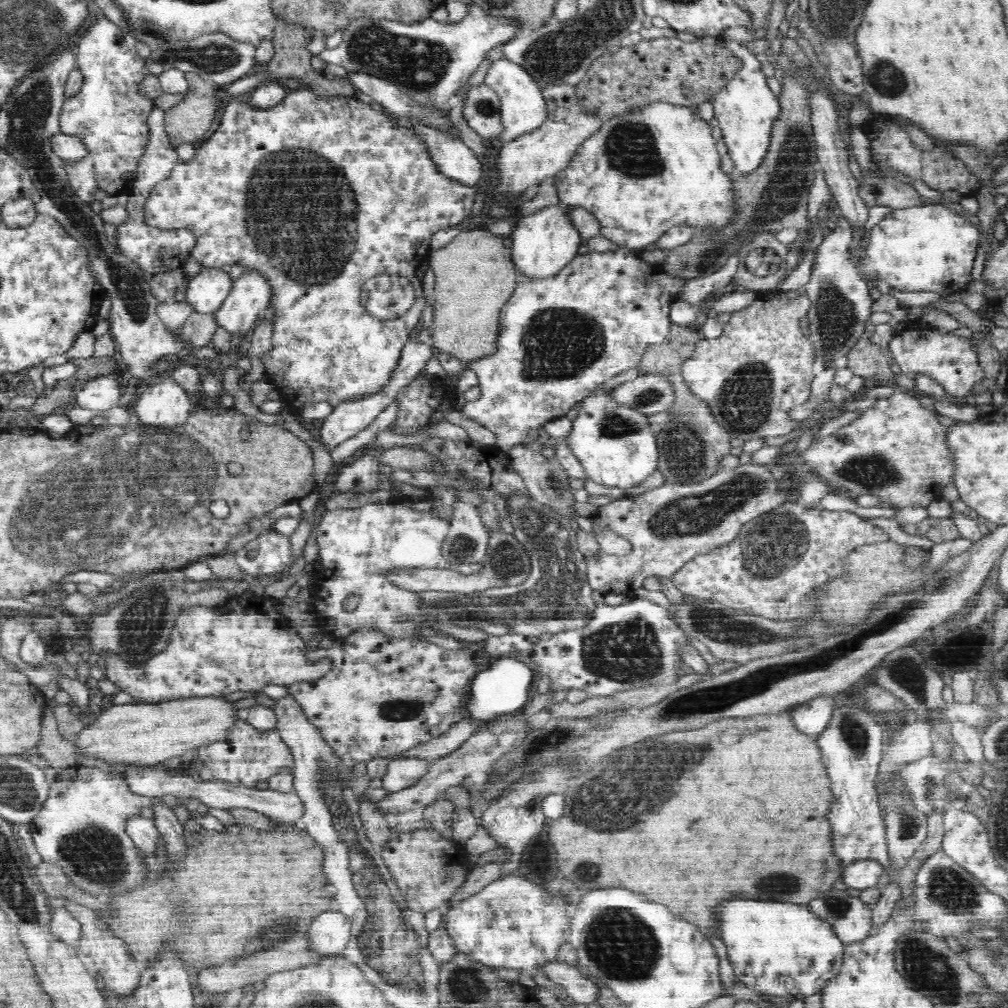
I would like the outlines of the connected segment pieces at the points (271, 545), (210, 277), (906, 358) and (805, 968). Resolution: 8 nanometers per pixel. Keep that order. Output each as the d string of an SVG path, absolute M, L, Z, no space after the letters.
M270 532L247 542L233 555L240 570L252 579L287 571L292 563L290 552L289 537Z
M203 268L188 284L188 300L194 311L200 314L212 314L222 304L233 286L232 279L224 270Z
M904 330L889 342L889 356L896 360L902 374L910 378L926 375L942 385L952 396L962 400L972 386L984 378L984 371L978 364L978 353L970 346L968 338L958 338L952 334L938 334L932 330Z
M726 900L718 908L720 937L726 945L730 965L739 982L754 988L761 996L784 997L792 1001L821 993L823 988L839 976L843 966L845 945L838 939L832 925L816 916L806 904L760 902L760 900Z

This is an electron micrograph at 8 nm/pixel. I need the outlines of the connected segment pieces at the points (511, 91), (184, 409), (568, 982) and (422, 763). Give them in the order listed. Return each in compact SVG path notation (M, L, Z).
M505 56L502 57L491 64L484 82L496 92L500 99L503 130L499 134L502 142L511 141L532 132L546 122L548 112L541 86L519 64L510 62Z
M160 374L144 394L138 395L134 408L141 424L175 428L186 424L190 412L195 409L195 401L173 376Z
M558 961L547 963L541 967L541 975L554 981L556 985L562 985L571 1001L586 1006L598 1001L598 985L588 980L574 965L566 965Z
M416 757L392 759L387 764L385 775L381 778L382 787L391 793L410 788L428 772L431 762Z

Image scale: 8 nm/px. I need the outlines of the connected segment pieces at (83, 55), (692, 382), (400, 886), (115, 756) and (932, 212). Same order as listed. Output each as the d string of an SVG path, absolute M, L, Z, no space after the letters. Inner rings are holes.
M98 12L95 23L76 44L77 67L82 71L83 84L74 96L65 99L59 124L62 133L75 136L86 146L87 154L82 160L64 162L64 166L75 194L82 202L90 204L105 196L118 196L134 180L150 136L147 118L155 104L138 89L138 82L150 71L138 54L133 34Z
M804 290L766 292L746 308L732 313L730 321L723 327L722 336L717 339L701 337L691 356L682 362L682 374L691 394L710 407L711 414L730 438L748 441L784 436L796 428L798 422L790 417L790 412L810 398L816 373L814 345L802 334L799 325L799 319L807 316L810 307L811 302Z
M430 828L396 834L385 842L381 851L384 864L393 876L397 890L406 899L408 908L422 914L440 908L465 883L472 867L467 855L463 845Z
M191 697L158 704L112 705L79 733L76 746L84 756L136 766L158 765L158 762L178 756L188 759L190 750L222 741L235 718L243 716L232 703L224 697Z
M928 203L910 208L892 209L870 230L868 248L858 250L862 262L858 262L858 274L868 280L880 278L892 288L900 291L936 292L936 294L958 294L964 292L970 280L970 272L976 258L980 232L965 217L958 215L944 205Z

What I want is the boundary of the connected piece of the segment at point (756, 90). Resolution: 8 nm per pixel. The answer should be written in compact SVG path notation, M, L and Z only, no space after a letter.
M722 41L725 47L730 49L730 52L734 53L734 56L738 56L740 63L739 71L736 76L724 88L717 92L711 103L714 105L715 119L719 122L718 135L723 137L723 140L728 149L728 156L734 162L734 172L730 175L732 180L738 176L738 174L747 174L752 172L754 168L758 168L766 156L768 146L770 144L770 136L773 129L773 123L781 115L782 106L778 103L777 97L772 94L772 91L768 90L766 86L766 76L762 74L762 68L760 68L760 61L755 54L753 54L748 48L741 46L742 42Z

